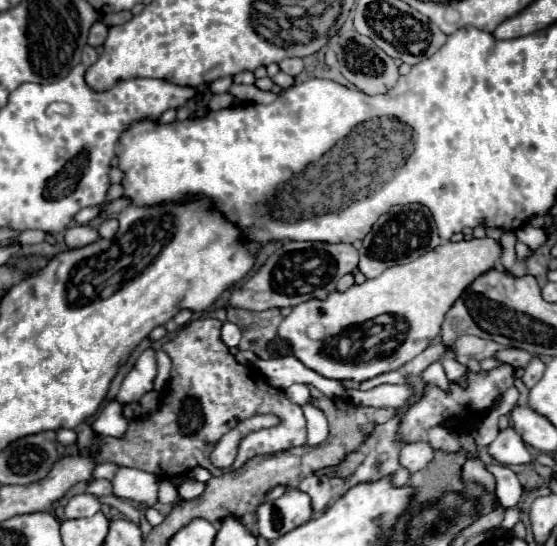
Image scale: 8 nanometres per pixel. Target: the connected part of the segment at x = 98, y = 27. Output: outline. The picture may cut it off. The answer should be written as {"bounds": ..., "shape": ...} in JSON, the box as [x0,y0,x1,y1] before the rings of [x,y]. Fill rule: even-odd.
{"bounds":[89,20,107,48],"shape":[[[97,20],[97,22],[91,26],[91,32],[89,32],[89,44],[91,44],[93,48],[97,48],[99,44],[105,42],[105,38],[107,38],[107,26],[105,26],[101,20]]]}

